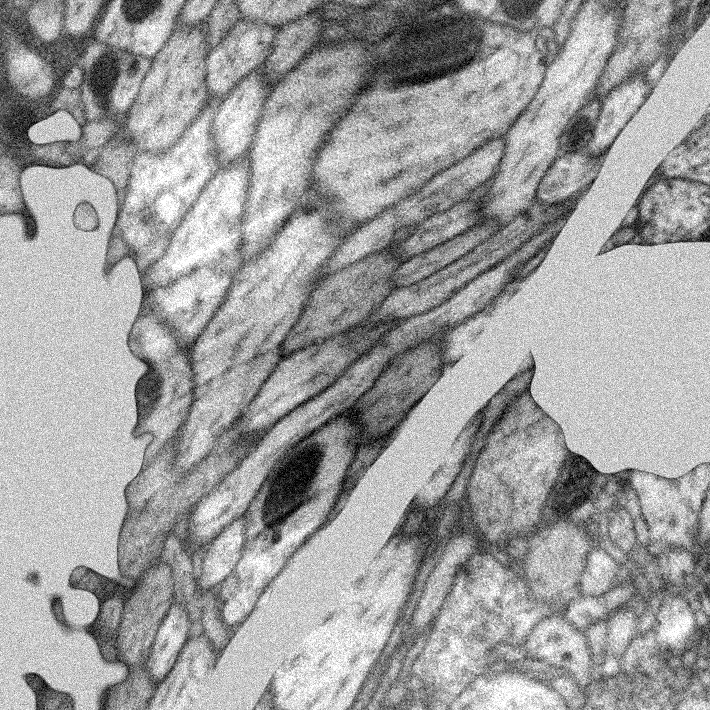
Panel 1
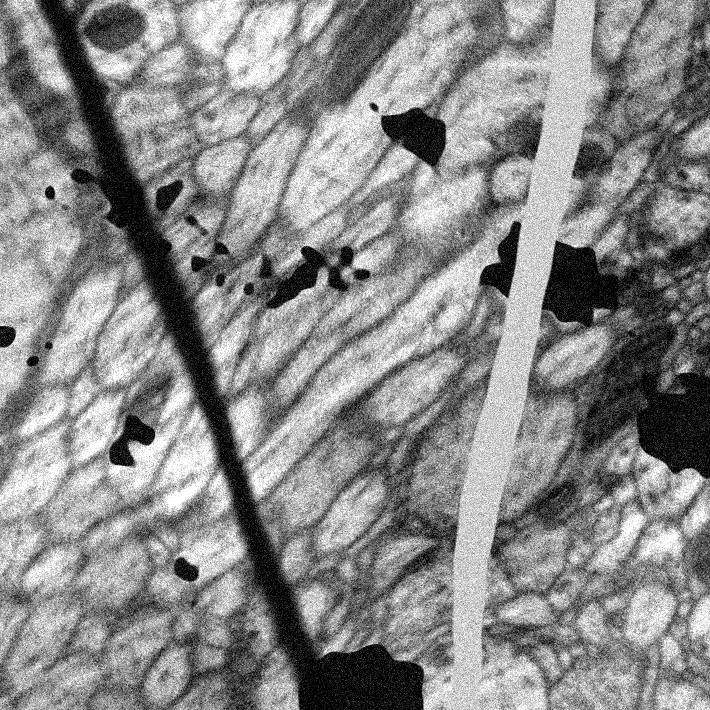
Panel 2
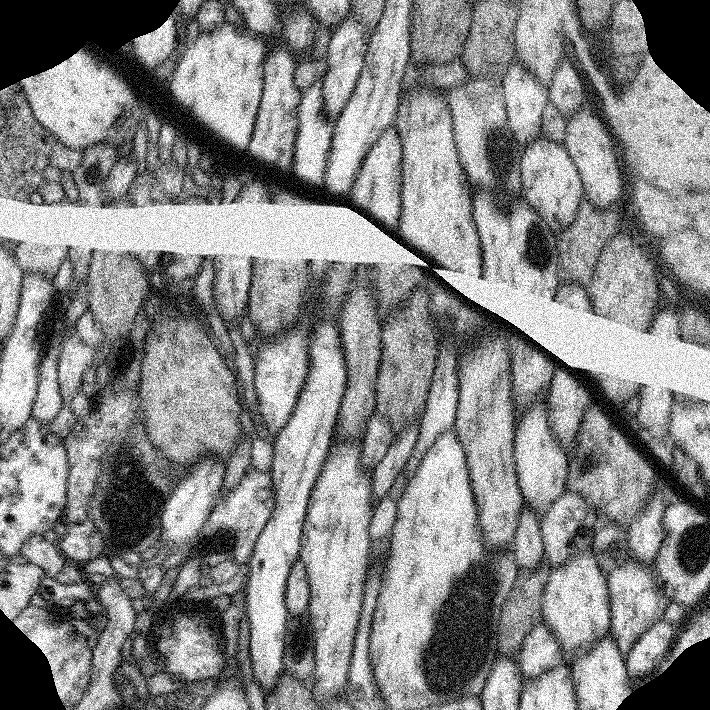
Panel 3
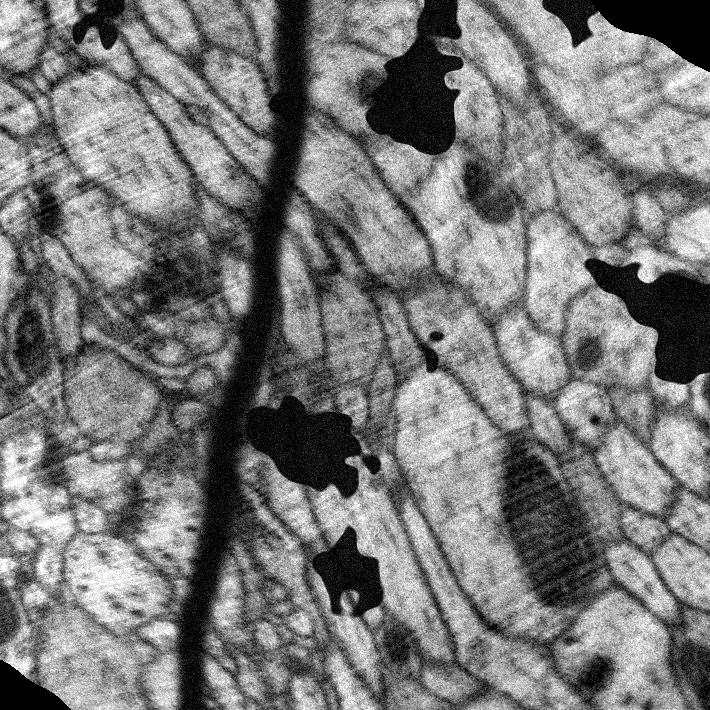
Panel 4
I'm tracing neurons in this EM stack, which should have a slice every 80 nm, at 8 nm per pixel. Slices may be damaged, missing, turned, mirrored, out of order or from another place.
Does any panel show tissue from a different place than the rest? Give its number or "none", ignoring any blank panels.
none

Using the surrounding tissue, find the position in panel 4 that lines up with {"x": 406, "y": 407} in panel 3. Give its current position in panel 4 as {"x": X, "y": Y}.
{"x": 369, "y": 374}

